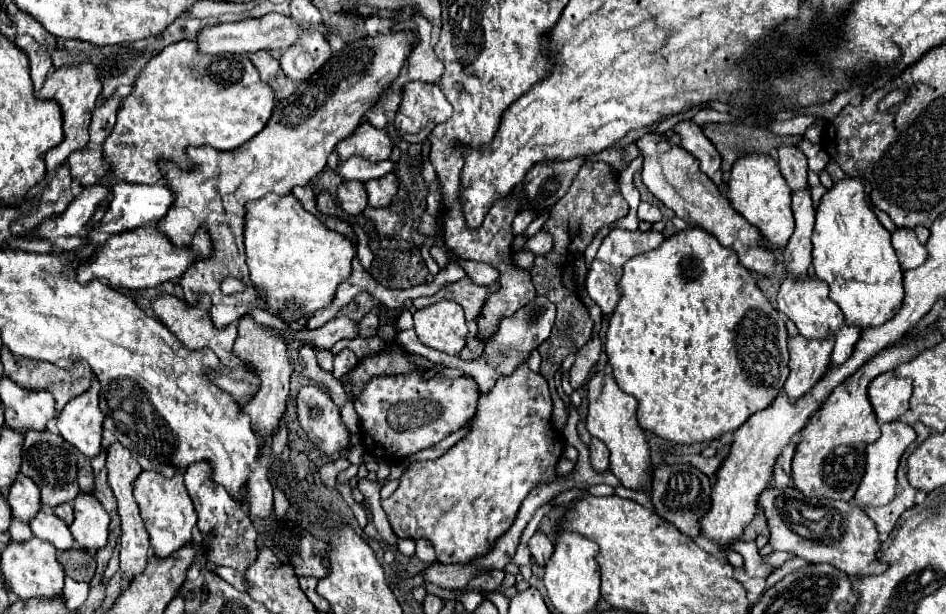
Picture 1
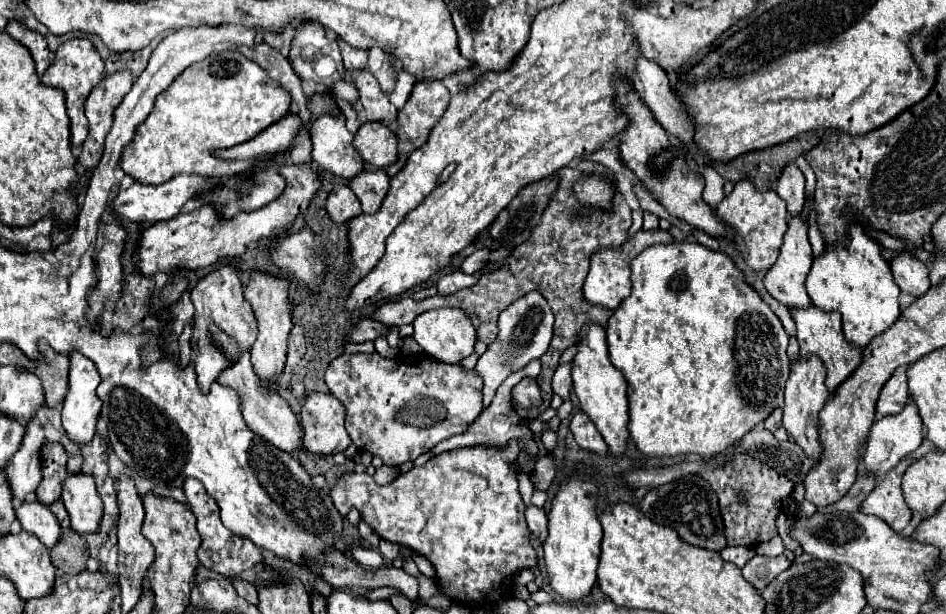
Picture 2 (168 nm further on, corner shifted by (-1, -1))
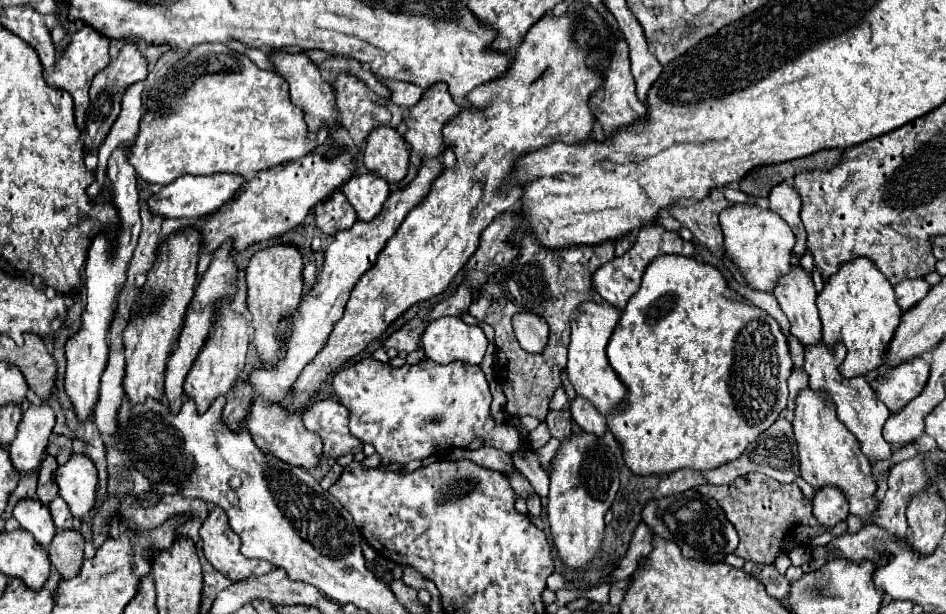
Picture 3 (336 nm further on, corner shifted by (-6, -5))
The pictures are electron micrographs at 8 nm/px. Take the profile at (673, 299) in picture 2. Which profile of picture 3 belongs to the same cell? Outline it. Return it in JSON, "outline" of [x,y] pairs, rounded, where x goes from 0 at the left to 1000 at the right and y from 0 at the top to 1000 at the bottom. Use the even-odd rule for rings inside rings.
{"outline":[[[704,414],[704,417],[691,420],[691,427],[685,430],[677,472],[664,489],[664,498],[658,508],[658,518],[655,518],[655,524],[653,524],[645,557],[641,564],[641,580],[643,580],[647,603],[651,606],[651,612],[655,616],[655,622],[664,635],[662,648],[651,661],[653,668],[649,668],[641,678],[643,697],[649,707],[649,713],[658,723],[658,743],[660,743],[662,759],[674,775],[708,772],[708,769],[715,769],[719,762],[753,765],[753,762],[759,762],[767,752],[774,752],[780,743],[784,743],[789,726],[793,720],[797,720],[801,713],[801,707],[805,707],[810,697],[814,697],[818,691],[818,684],[822,681],[822,674],[831,664],[831,651],[833,651],[831,619],[837,606],[837,583],[835,583],[831,547],[825,541],[822,524],[816,515],[812,515],[808,505],[791,495],[784,482],[774,476],[770,469],[770,459],[765,456],[765,450],[755,433],[738,430],[734,420]]]}

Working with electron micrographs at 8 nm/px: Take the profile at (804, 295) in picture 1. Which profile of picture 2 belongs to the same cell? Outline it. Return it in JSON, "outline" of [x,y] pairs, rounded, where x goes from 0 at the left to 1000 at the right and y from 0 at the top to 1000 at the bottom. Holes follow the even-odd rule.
{"outline":[[[855,498],[855,502],[834,502],[834,511],[842,531],[842,554],[847,564],[847,580],[853,583],[855,577],[864,577],[870,586],[872,603],[874,603],[872,629],[876,632],[876,638],[881,638],[910,593],[910,567],[906,567],[902,557],[893,554],[891,537],[889,537],[887,508],[872,508],[864,498]]]}

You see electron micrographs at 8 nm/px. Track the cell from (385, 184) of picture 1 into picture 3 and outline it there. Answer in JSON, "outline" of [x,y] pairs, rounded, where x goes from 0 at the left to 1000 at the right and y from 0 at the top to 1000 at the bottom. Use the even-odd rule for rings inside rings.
{"outline":[[[393,280],[372,287],[359,309],[376,342],[378,358],[385,362],[391,362],[395,352],[400,352],[412,316],[410,296],[402,287],[395,287]]]}

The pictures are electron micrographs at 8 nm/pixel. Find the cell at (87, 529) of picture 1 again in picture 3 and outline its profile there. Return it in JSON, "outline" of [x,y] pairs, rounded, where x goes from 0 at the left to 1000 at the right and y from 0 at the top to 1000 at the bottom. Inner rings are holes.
{"outline":[[[76,736],[74,749],[59,762],[57,785],[80,844],[95,837],[101,811],[101,782],[101,762],[91,739]]]}

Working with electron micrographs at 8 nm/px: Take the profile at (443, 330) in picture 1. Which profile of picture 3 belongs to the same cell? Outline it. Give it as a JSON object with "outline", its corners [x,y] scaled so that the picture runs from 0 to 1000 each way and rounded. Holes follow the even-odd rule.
{"outline":[[[463,518],[457,521],[446,547],[446,567],[448,577],[463,590],[463,593],[476,593],[476,590],[493,590],[493,593],[507,593],[516,554],[505,531],[495,531],[488,518]]]}

